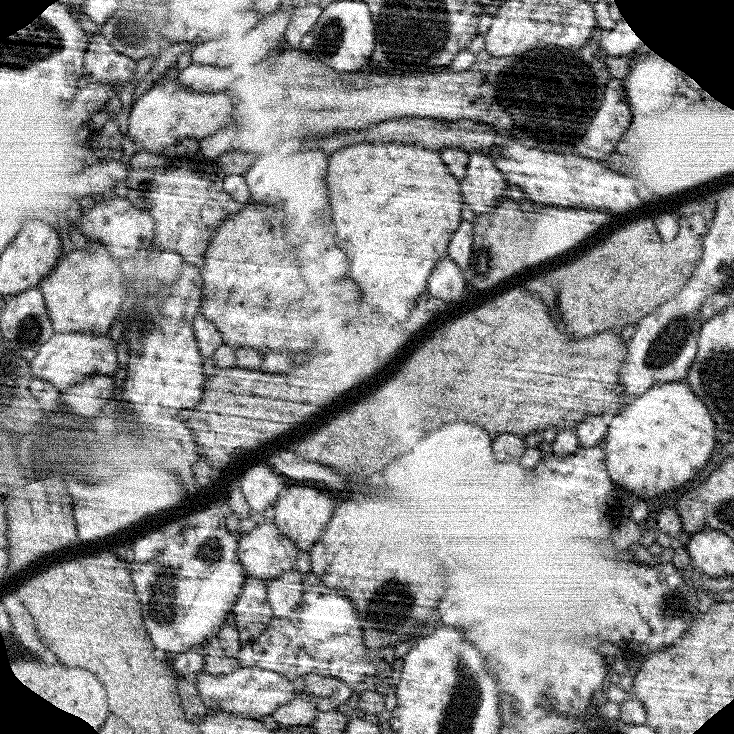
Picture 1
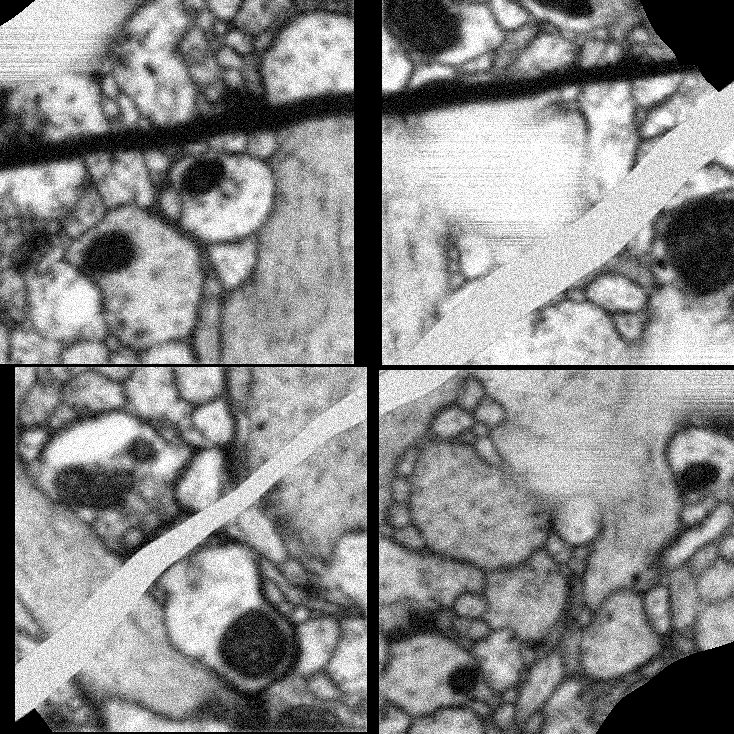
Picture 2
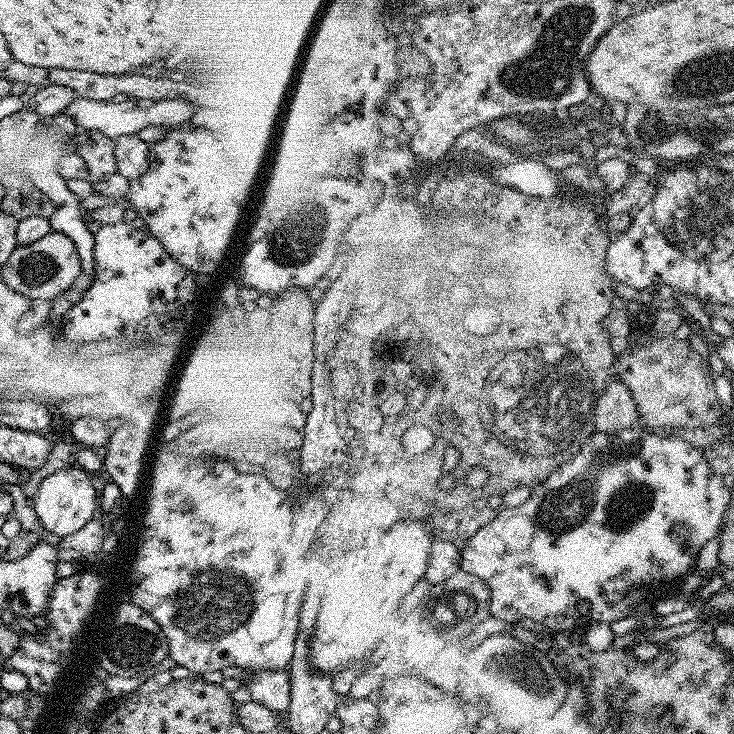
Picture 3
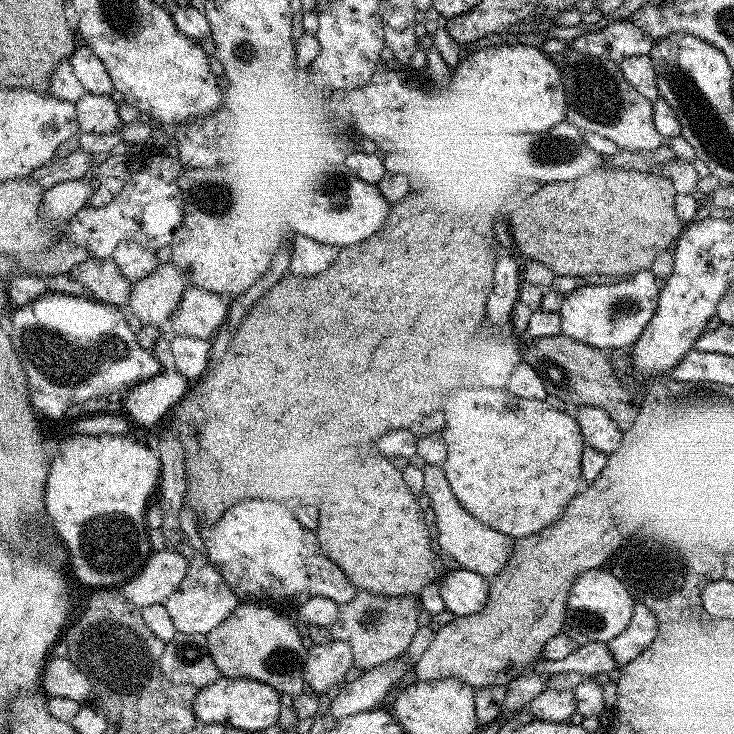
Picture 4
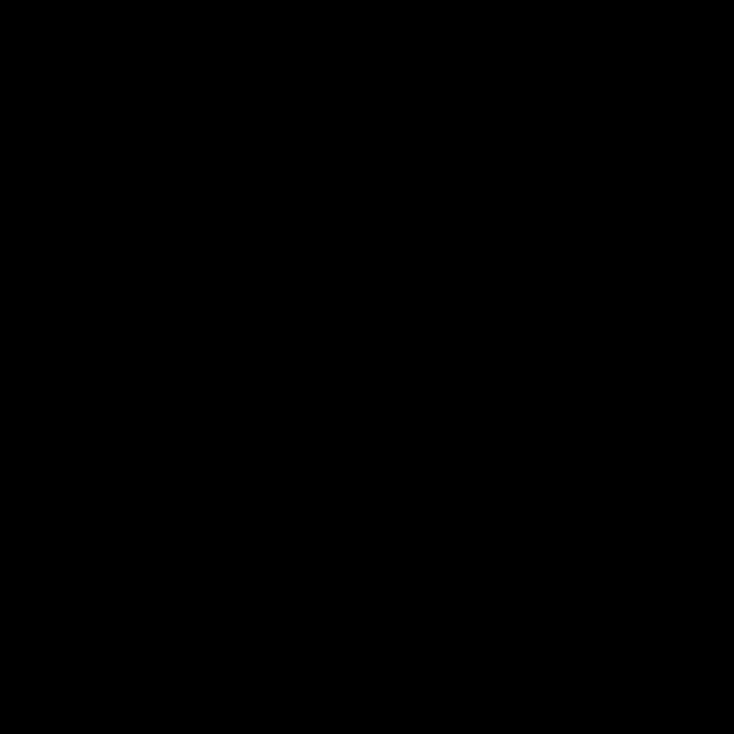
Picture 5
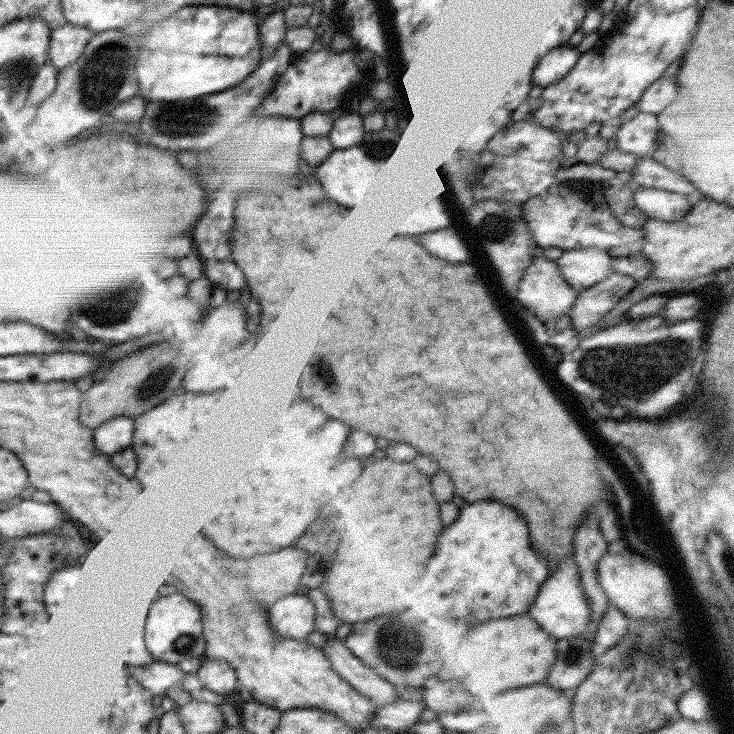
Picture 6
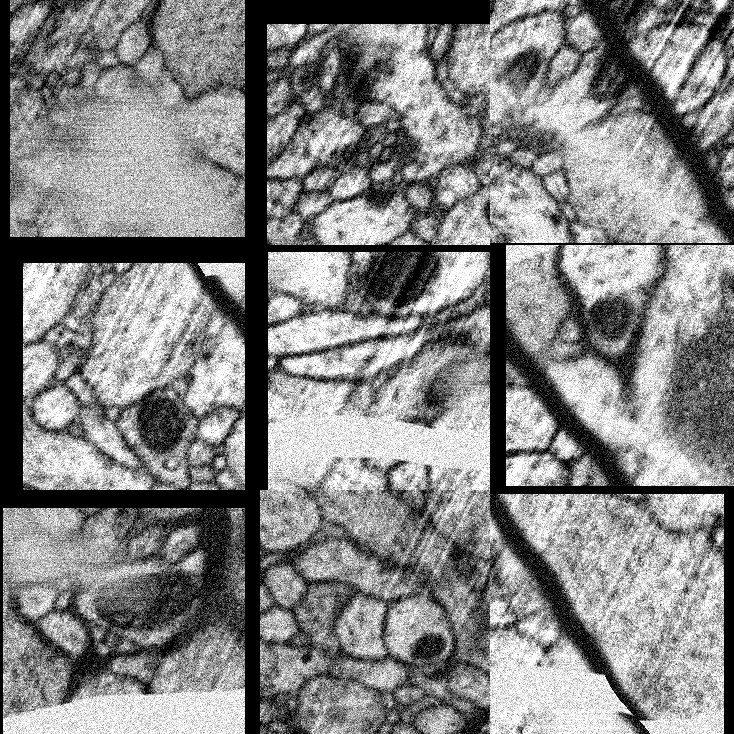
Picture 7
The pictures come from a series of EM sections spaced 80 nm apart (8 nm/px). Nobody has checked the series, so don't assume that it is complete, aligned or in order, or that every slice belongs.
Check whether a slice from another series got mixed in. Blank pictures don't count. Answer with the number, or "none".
3

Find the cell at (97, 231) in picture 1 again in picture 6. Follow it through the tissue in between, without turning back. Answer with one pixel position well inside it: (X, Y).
(444, 698)

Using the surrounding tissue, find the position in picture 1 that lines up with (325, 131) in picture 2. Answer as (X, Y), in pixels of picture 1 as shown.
(540, 384)

